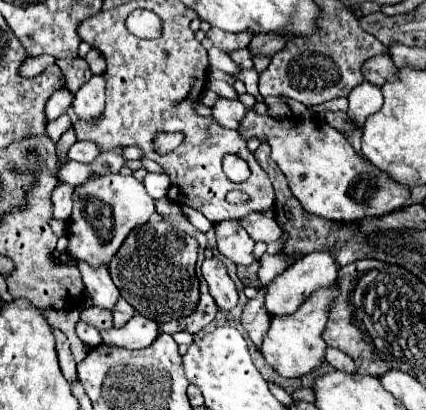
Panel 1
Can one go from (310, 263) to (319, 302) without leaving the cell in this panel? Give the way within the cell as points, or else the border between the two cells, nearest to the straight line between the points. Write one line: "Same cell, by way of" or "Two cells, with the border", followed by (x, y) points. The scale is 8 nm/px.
Two cells, with the border (270, 316), (294, 314), (315, 292), (318, 292), (320, 289), (323, 288), (330, 288), (334, 283), (336, 283)

